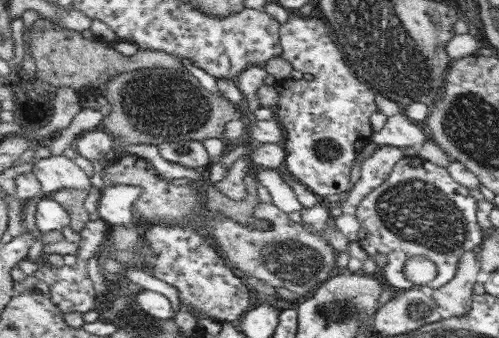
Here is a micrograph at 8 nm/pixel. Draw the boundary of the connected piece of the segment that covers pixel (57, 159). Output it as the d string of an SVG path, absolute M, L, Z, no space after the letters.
M65 155L33 158L31 163L32 171L36 173L41 182L44 196L68 187L87 191L93 187L89 175Z

